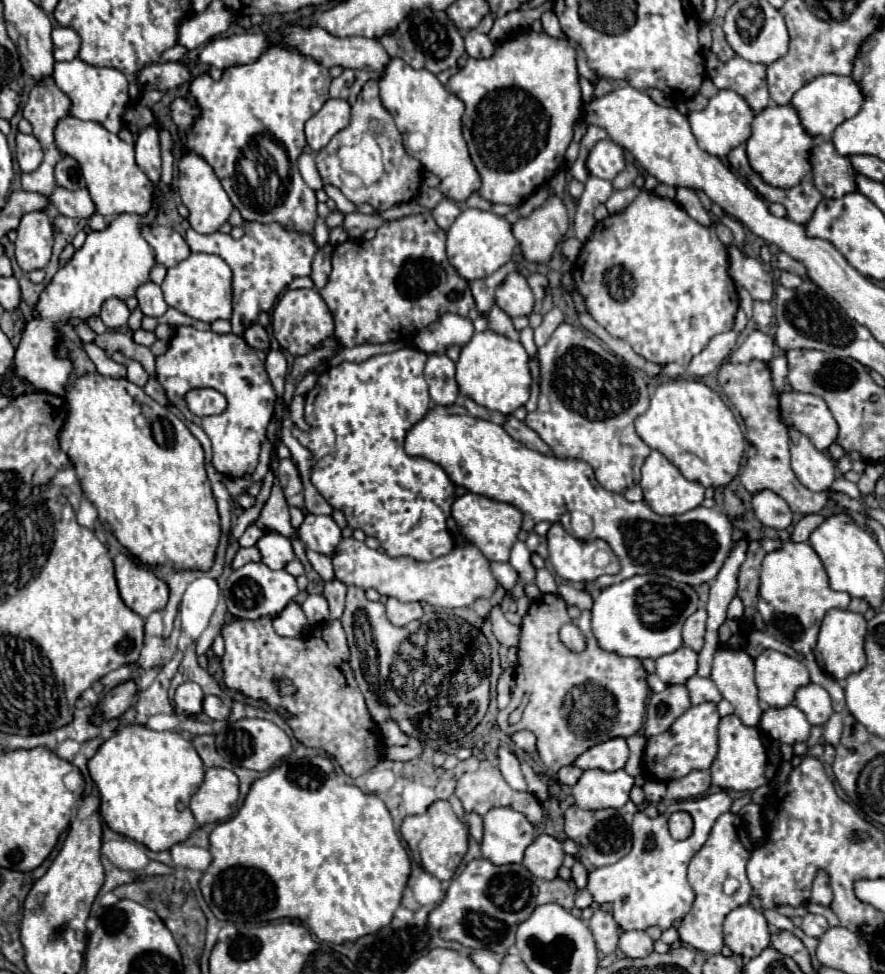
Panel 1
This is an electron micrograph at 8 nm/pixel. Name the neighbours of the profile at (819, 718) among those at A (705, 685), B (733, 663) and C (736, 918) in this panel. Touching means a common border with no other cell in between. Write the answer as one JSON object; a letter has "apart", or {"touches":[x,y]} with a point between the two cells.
{"A":"apart","B":"apart","C":"apart"}

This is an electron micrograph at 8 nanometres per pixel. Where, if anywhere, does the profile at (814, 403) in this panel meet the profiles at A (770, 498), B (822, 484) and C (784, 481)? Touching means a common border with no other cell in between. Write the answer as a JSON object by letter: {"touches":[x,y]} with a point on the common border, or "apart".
{"A":"apart","B":{"touches":[809,438]},"C":{"touches":[779,401]}}

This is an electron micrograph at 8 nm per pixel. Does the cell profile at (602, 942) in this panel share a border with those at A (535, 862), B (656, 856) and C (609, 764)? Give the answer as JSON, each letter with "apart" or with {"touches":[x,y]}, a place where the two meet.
{"A":"apart","B":{"touches":[615,921]},"C":"apart"}

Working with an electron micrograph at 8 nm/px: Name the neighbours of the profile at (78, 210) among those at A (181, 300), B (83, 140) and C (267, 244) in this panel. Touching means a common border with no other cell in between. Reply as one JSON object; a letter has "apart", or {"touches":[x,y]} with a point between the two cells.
{"A":"apart","B":{"touches":[91,198]},"C":"apart"}

